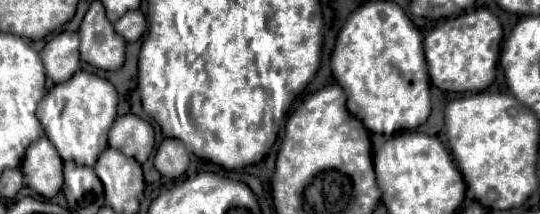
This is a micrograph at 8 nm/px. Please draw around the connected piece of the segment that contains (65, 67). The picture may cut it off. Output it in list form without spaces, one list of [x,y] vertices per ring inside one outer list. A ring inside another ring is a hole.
[[[62,31],[54,35],[40,53],[44,61],[46,77],[52,79],[54,83],[62,83],[70,79],[70,75],[74,75],[74,71],[78,71],[80,67],[78,47],[80,47],[80,39],[76,33]]]

